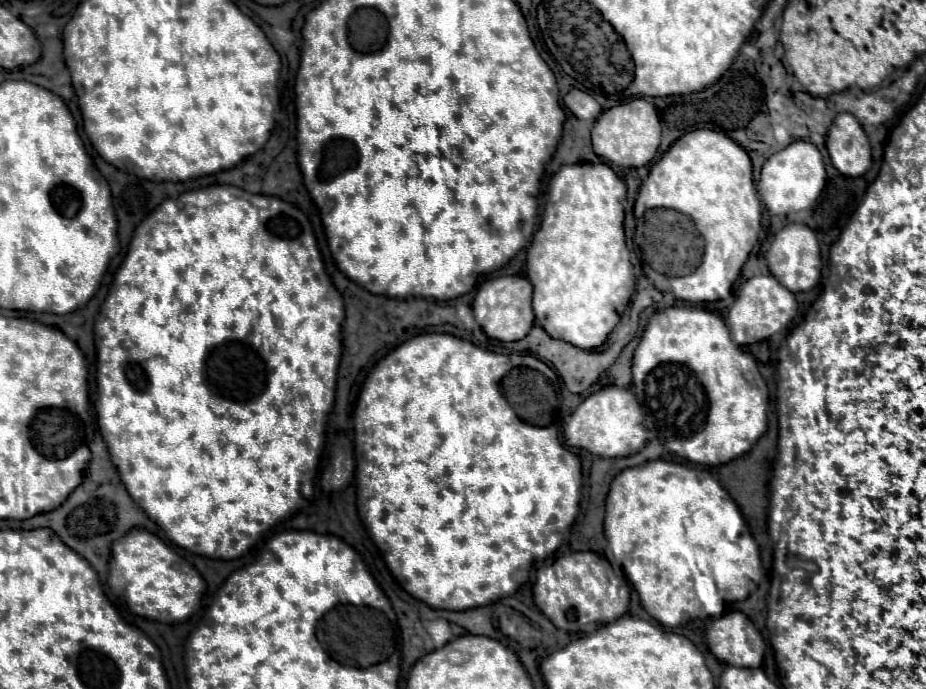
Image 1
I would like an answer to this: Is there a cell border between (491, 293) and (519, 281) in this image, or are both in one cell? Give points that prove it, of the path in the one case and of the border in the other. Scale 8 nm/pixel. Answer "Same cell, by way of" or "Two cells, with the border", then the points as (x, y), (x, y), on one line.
Same cell, by way of (490, 288)

